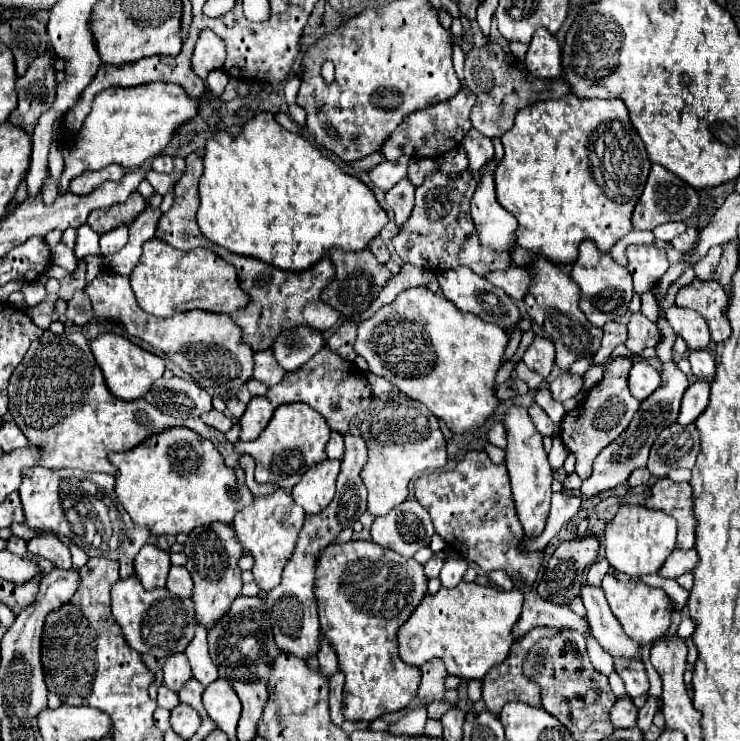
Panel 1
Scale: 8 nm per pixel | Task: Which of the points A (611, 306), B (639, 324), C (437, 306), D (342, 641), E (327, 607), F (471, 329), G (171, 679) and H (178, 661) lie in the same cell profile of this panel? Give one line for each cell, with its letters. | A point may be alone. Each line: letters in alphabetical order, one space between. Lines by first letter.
A
B
C F
D E
G H

